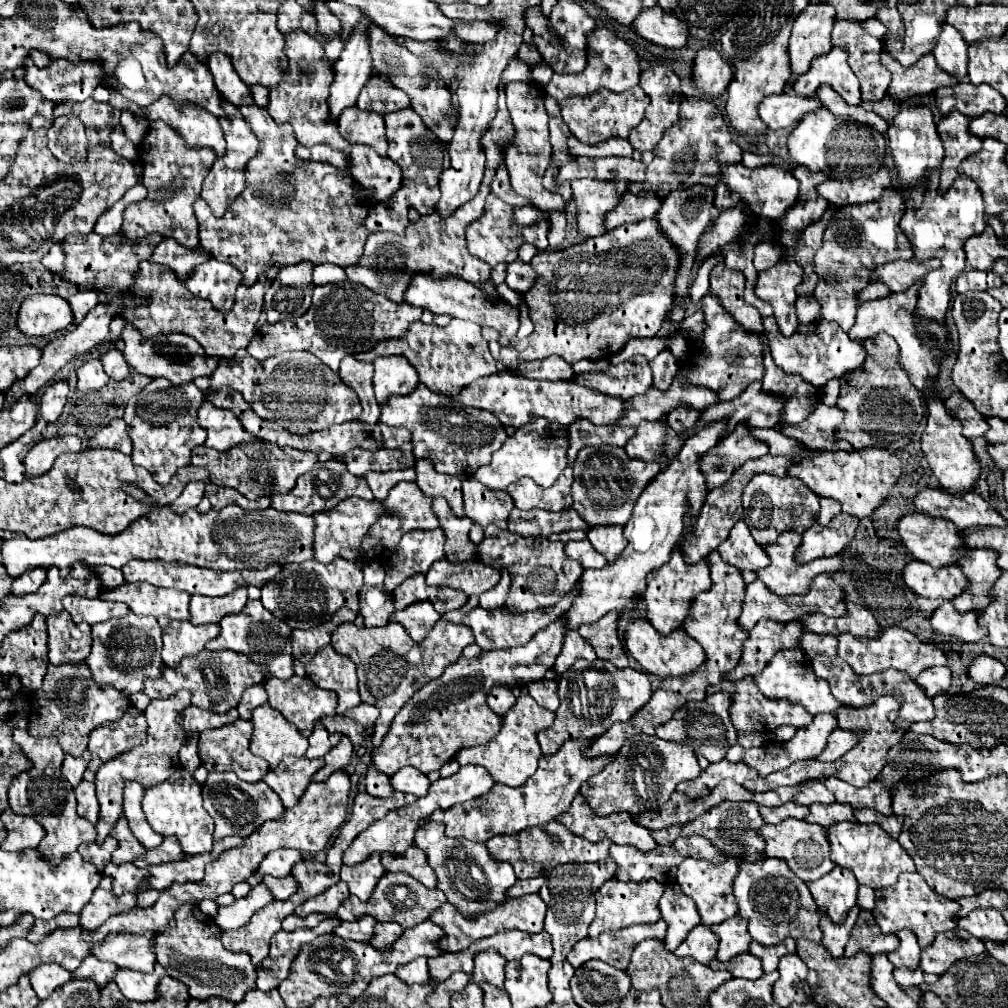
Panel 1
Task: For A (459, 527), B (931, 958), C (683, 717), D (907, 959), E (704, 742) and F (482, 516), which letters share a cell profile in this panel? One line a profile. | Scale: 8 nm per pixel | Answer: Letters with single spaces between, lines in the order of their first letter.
A
B
C E
D
F

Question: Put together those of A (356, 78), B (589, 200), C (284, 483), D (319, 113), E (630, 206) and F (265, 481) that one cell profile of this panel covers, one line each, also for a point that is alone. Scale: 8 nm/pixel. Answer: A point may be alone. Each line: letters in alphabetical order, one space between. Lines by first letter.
A
B
C F
D
E

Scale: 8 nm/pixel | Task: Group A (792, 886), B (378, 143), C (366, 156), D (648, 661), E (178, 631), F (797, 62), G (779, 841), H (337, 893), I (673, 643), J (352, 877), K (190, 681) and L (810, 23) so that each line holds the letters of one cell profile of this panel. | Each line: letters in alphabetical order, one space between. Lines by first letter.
A
B
C
D I
E
F L
G
H
J
K

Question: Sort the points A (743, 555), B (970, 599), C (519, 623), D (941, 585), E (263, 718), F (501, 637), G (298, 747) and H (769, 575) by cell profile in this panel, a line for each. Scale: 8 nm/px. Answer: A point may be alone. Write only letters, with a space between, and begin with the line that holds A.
A
B
C F
D
E G
H

